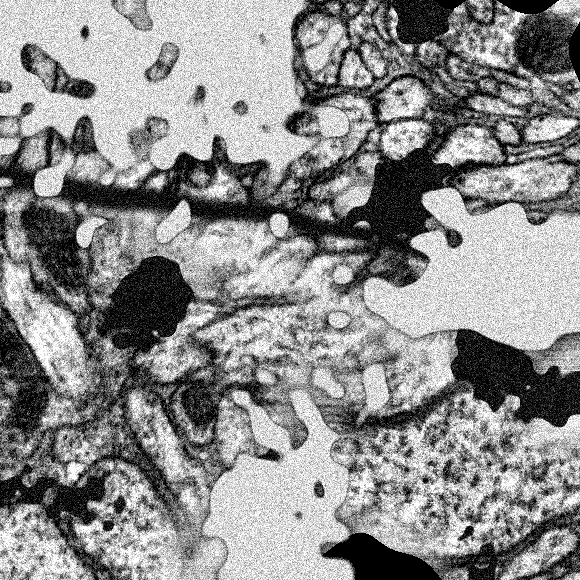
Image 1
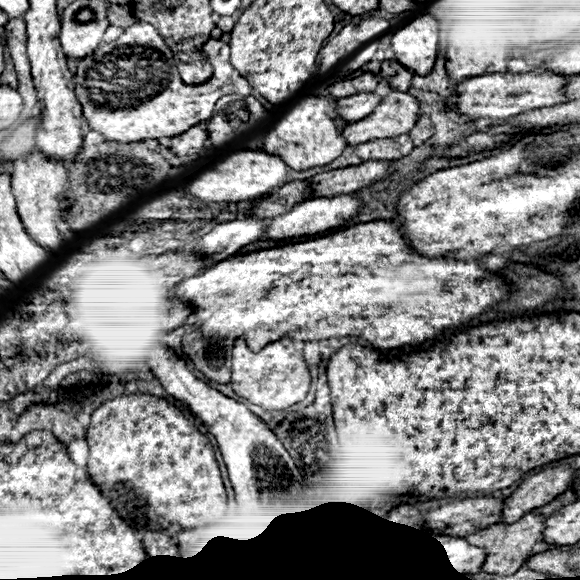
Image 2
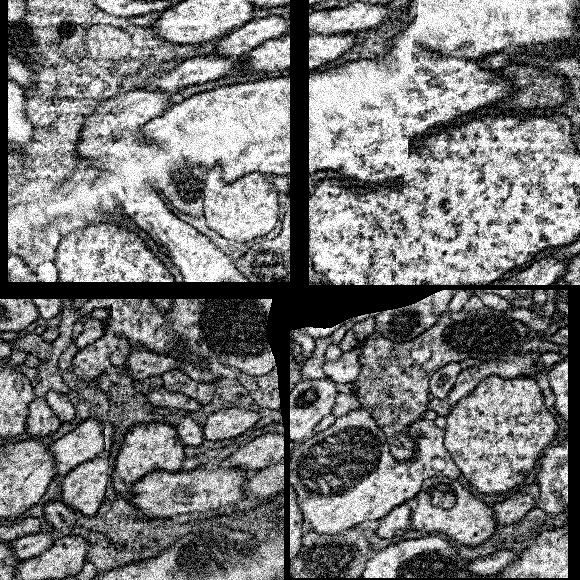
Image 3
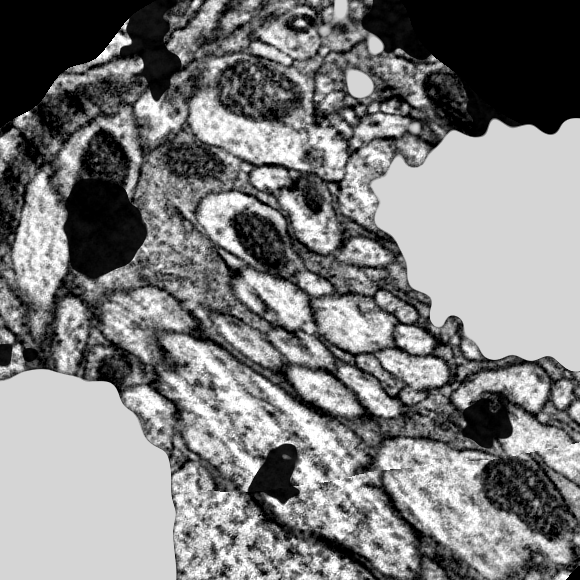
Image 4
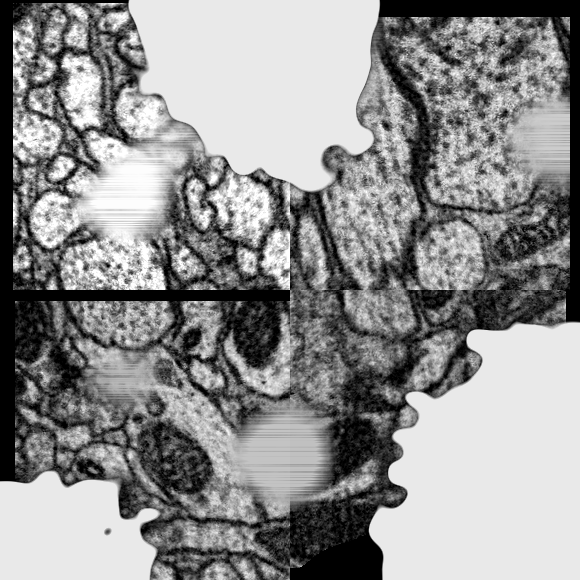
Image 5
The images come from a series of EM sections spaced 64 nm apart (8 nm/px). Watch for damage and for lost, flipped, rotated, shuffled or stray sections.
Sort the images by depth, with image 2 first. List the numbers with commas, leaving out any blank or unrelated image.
2, 3, 1, 4, 5

